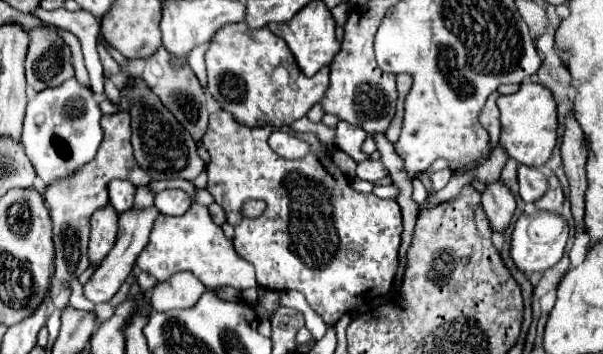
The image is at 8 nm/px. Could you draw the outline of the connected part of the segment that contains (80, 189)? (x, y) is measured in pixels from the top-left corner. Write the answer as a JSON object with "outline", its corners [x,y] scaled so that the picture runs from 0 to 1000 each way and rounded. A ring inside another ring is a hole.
{"outline":[[[197,314],[191,325],[171,325],[167,364],[171,364],[171,398],[161,421],[158,449],[124,477],[114,500],[78,523],[75,551],[71,551],[81,607],[85,607],[85,630],[88,630],[91,782],[104,805],[111,805],[114,788],[128,788],[148,754],[148,732],[144,732],[144,686],[148,686],[148,653],[151,653],[148,619],[161,590],[171,590],[181,573],[177,517],[184,506],[217,506],[224,523],[240,523],[250,511],[247,489],[237,483],[221,444],[214,319]]]}

